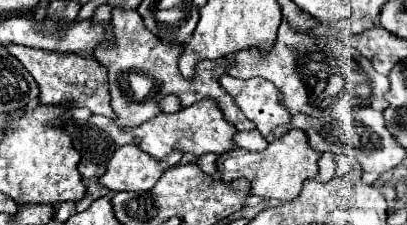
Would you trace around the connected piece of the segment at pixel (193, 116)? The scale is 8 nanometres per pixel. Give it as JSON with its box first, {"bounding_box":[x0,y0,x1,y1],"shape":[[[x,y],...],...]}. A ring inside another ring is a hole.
{"bounding_box":[130,99,236,159],"shape":[[[202,99],[202,101],[198,101],[190,107],[184,107],[172,115],[160,113],[156,117],[152,117],[150,121],[142,123],[140,127],[130,129],[130,133],[136,137],[136,145],[142,151],[146,151],[148,155],[152,155],[156,159],[164,159],[174,149],[192,153],[196,157],[200,157],[204,153],[222,155],[234,147],[236,131],[234,131],[232,123],[226,123],[226,119],[224,119],[218,103],[214,103],[214,99]]]}

